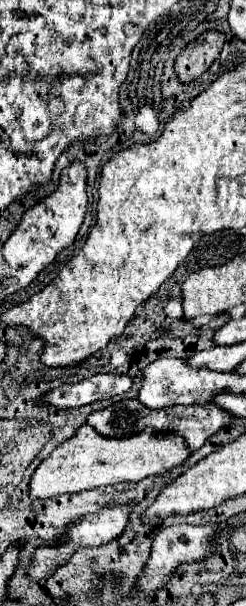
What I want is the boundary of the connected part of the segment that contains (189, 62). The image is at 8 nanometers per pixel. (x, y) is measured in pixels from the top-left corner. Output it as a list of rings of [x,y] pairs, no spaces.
[[[210,30],[202,34],[202,38],[196,38],[194,42],[190,42],[190,46],[186,46],[174,62],[178,80],[190,82],[198,78],[202,72],[206,72],[210,64],[218,58],[222,44],[224,44],[224,34],[218,30]]]

